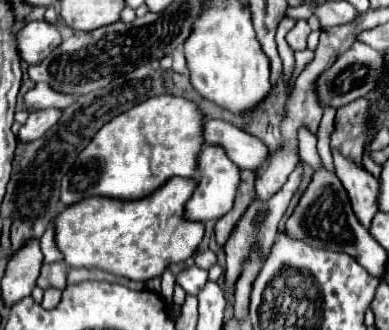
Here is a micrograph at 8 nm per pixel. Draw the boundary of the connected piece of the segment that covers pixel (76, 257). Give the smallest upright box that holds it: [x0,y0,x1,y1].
[55,178,203,282]

